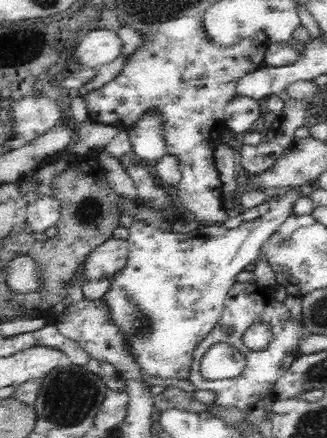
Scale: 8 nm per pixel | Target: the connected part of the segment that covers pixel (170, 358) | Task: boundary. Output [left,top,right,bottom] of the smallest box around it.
[103,185,310,380]

